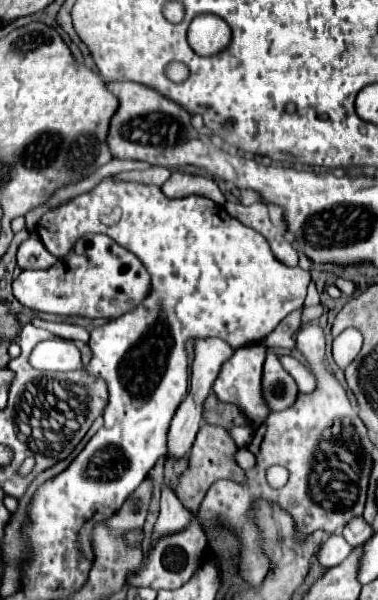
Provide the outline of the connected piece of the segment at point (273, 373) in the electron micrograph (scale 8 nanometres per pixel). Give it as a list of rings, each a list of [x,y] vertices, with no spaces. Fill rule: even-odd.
[[[268,354],[262,372],[262,396],[270,406],[270,412],[288,408],[298,396],[298,386],[294,378],[282,368],[276,354]]]

